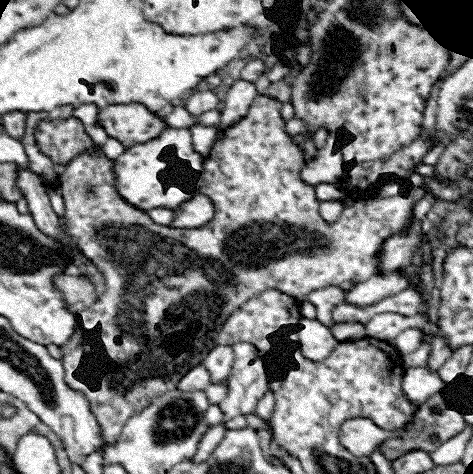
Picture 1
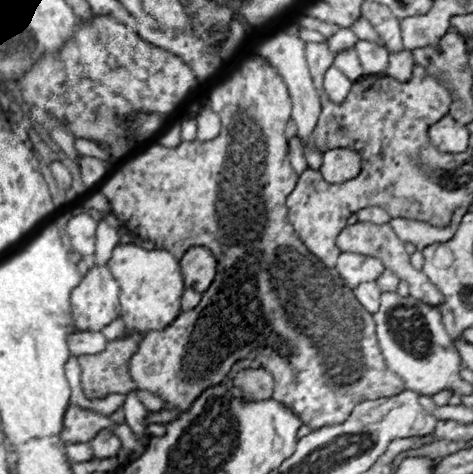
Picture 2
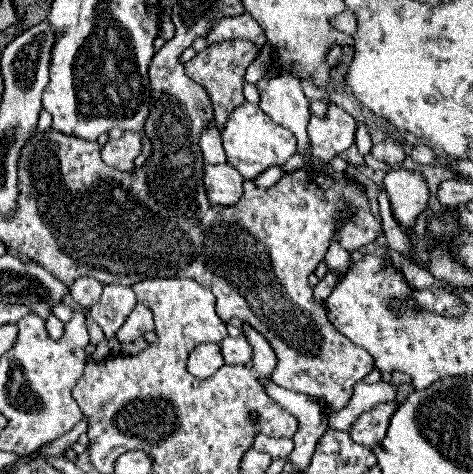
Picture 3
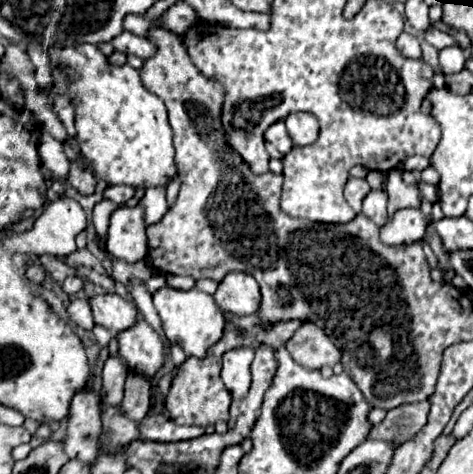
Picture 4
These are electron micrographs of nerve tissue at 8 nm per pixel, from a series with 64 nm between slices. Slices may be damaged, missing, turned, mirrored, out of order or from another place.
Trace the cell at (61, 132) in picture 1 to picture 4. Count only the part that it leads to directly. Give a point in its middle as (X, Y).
(197, 395)

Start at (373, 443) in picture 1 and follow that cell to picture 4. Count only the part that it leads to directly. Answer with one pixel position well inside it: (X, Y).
(407, 44)

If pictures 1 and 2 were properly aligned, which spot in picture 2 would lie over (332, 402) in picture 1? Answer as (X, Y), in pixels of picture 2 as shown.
(404, 159)

